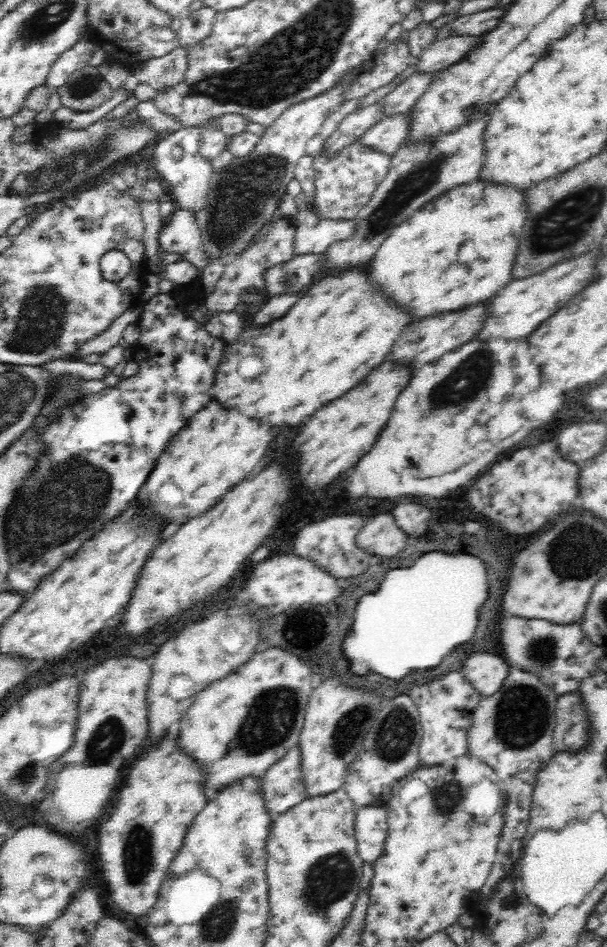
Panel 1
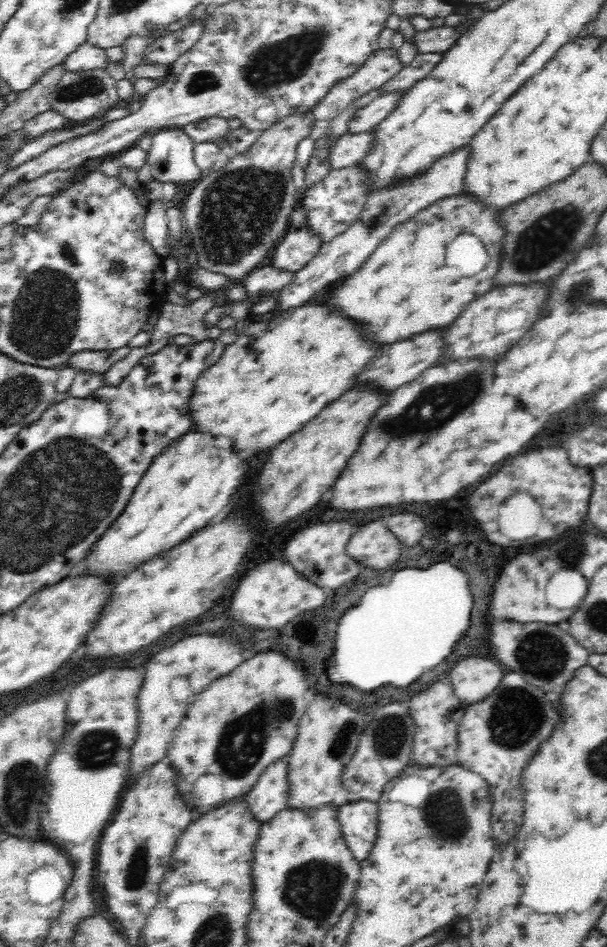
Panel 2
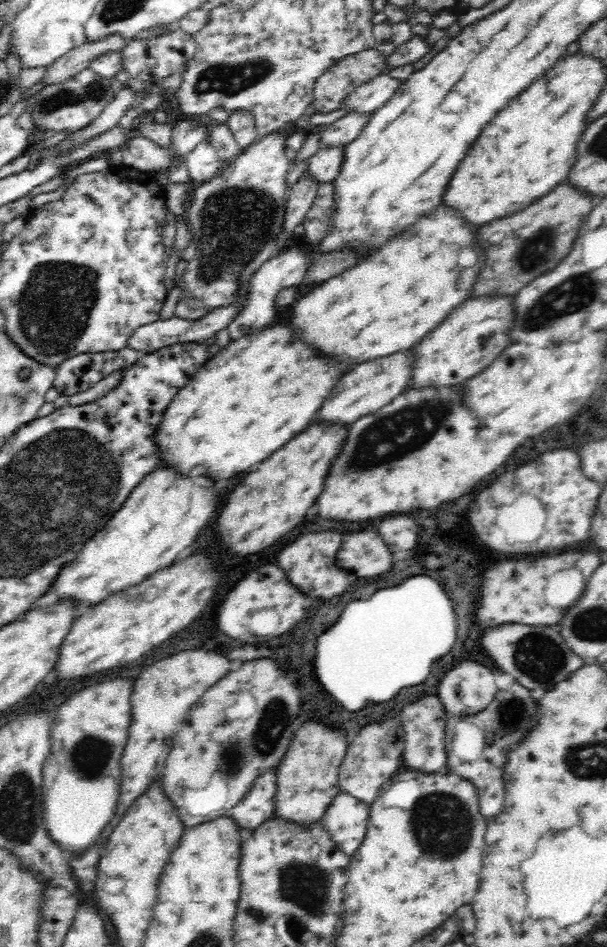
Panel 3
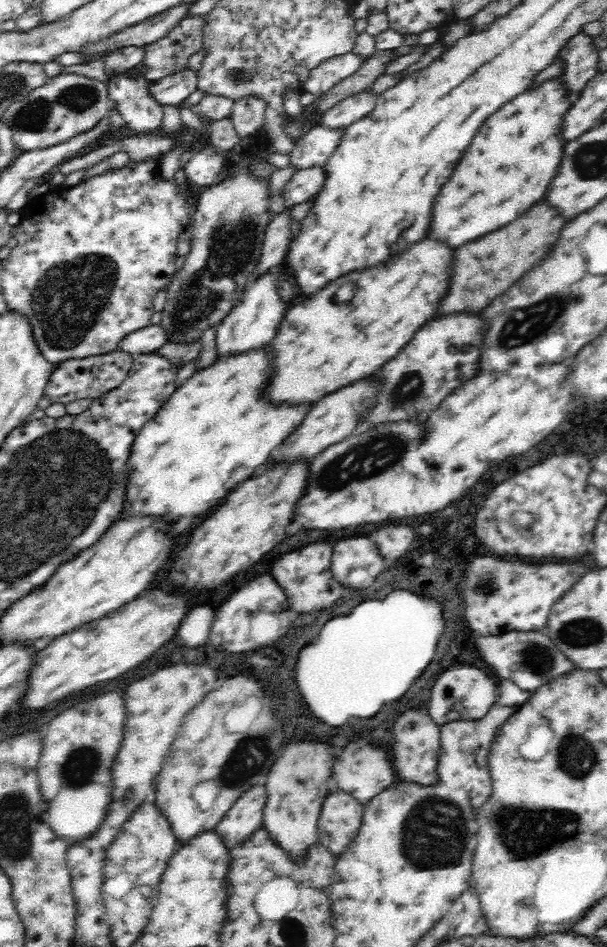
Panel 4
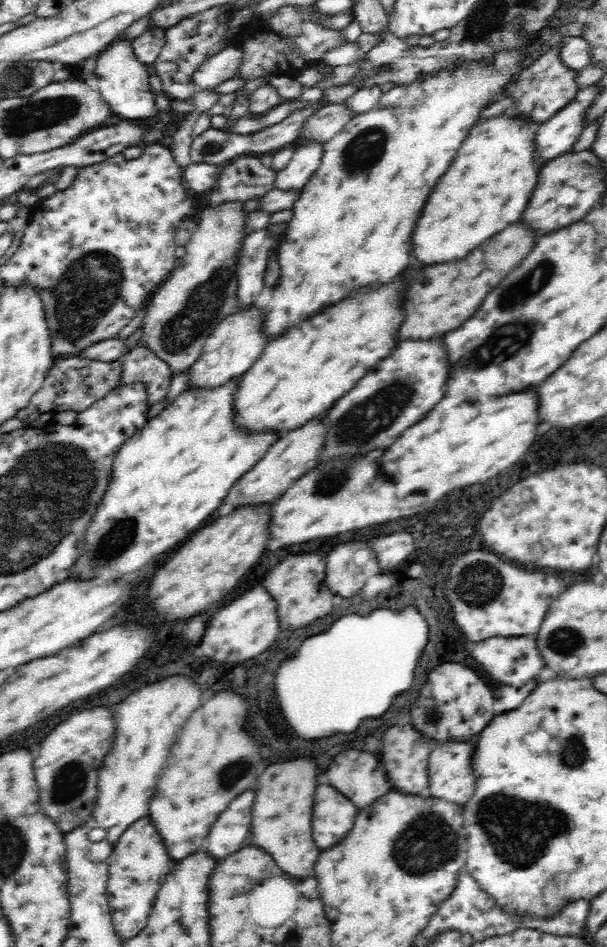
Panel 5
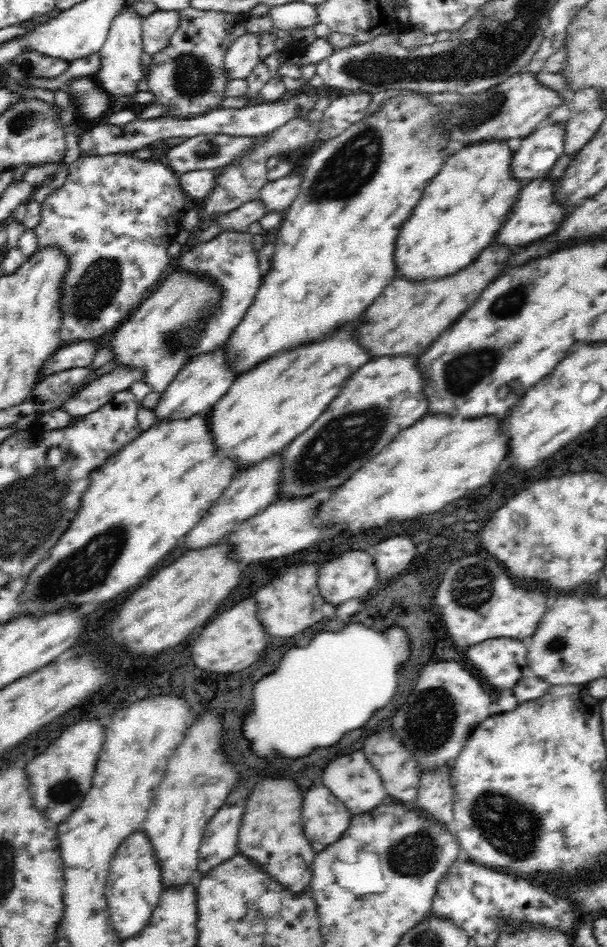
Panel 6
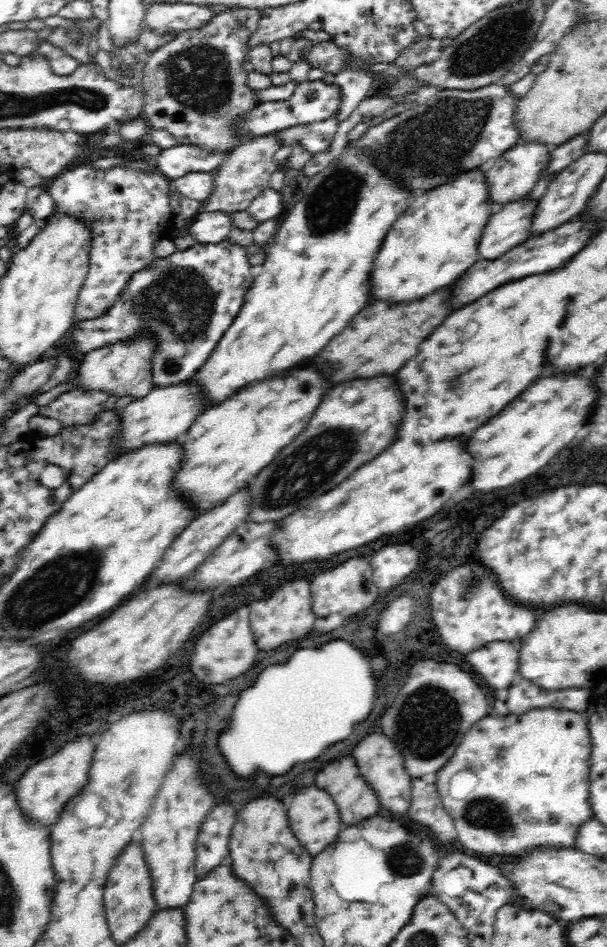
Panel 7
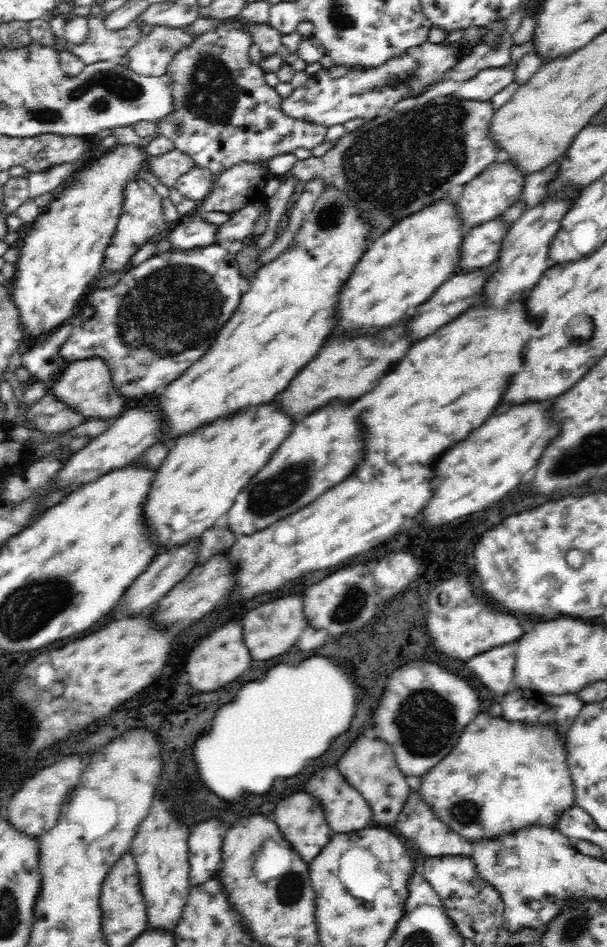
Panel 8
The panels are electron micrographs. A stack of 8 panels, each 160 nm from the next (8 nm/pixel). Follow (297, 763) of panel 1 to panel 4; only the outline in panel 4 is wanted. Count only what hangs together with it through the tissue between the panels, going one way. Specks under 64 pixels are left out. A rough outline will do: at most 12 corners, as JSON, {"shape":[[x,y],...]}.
{"shape":[[252,786],[215,827],[228,848],[263,826],[268,793]]}

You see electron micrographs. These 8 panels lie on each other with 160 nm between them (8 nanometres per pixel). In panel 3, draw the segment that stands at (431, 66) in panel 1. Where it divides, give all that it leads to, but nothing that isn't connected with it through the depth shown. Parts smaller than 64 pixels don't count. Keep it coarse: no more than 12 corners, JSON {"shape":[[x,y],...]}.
{"shape":[[376,76],[358,86],[342,107],[372,113],[405,80]]}

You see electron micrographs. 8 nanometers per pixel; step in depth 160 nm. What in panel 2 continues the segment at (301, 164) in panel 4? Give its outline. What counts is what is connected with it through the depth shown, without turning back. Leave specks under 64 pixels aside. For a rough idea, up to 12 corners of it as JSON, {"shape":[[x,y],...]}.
{"shape":[[404,89],[382,92],[356,110],[348,133],[376,130],[398,108]]}

